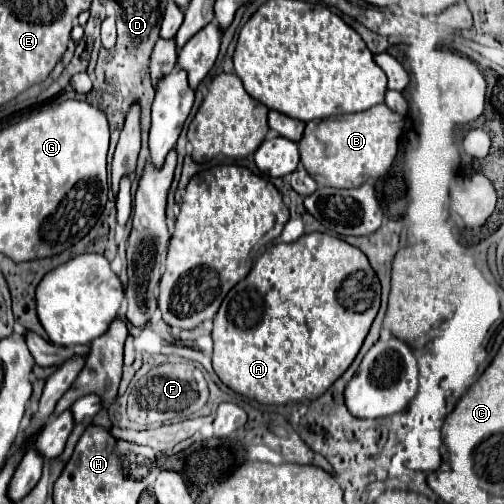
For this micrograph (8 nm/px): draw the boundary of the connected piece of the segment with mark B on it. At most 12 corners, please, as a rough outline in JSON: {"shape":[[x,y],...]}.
{"shape":[[387,105],[309,121],[301,163],[317,185],[375,181],[403,117]]}

